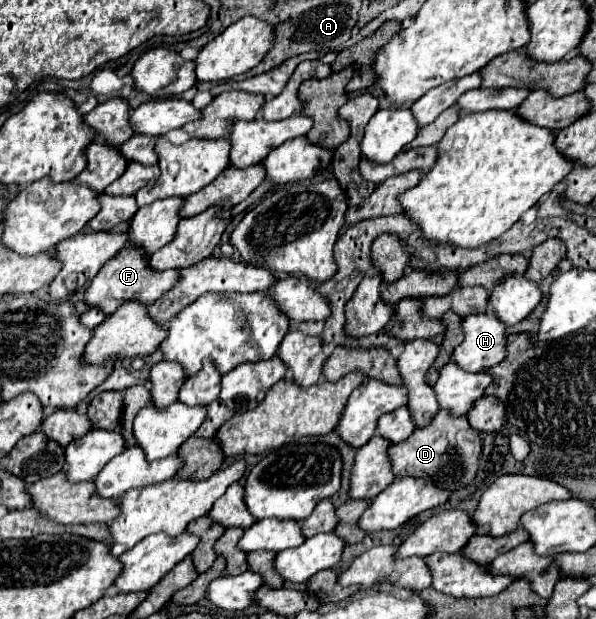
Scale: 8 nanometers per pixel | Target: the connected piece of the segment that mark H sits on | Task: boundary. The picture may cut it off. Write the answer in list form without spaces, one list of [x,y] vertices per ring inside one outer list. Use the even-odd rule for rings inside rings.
[[[494,312],[466,316],[464,342],[454,350],[452,360],[468,372],[480,372],[500,364],[506,358],[506,330],[506,324]]]

